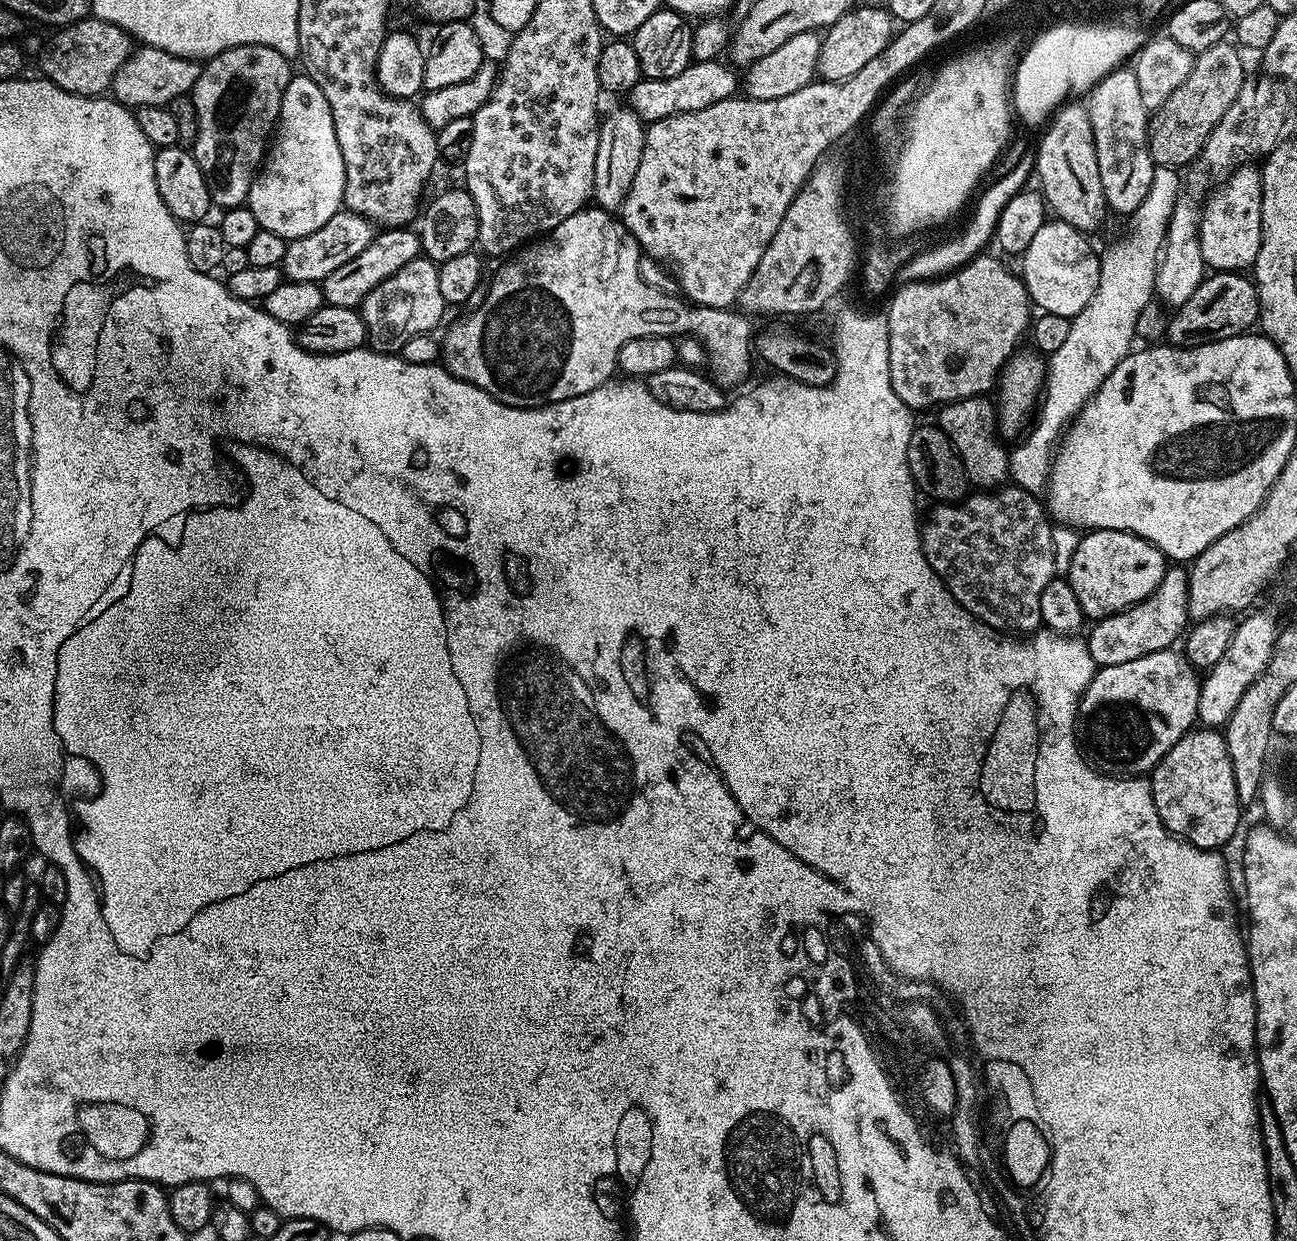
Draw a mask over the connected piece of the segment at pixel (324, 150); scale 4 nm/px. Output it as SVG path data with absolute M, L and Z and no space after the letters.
M306 74L293 75L292 81L286 86L286 94L282 94L280 119L274 129L274 139L267 149L266 159L263 161L262 167L257 171L256 178L250 186L246 207L254 214L254 218L258 218L261 228L270 230L274 234L278 234L283 240L289 241L314 234L314 230L318 230L318 226L326 226L326 222L330 222L330 218L334 218L334 214L341 211L343 202L344 163L342 162L342 150L338 146L338 134L334 134L334 118L330 114L330 102L326 102L326 94L322 94L322 90L318 90L318 86L309 76Z

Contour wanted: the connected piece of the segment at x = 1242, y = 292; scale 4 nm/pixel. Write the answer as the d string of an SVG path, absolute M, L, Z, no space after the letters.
M1217 272L1205 275L1204 281L1186 298L1181 308L1175 309L1172 321L1168 324L1168 336L1177 348L1196 348L1200 344L1209 344L1212 340L1221 340L1231 336L1242 336L1249 331L1251 324L1255 325L1260 318L1260 296L1256 293L1256 285L1247 275L1240 272Z

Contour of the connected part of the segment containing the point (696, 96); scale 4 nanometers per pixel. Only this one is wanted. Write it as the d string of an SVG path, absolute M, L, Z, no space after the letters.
M719 59L698 60L690 62L674 78L641 78L630 93L630 106L644 121L645 125L658 122L662 118L670 118L687 112L706 110L706 106L714 106L723 100L731 100L737 95L736 76L727 63Z

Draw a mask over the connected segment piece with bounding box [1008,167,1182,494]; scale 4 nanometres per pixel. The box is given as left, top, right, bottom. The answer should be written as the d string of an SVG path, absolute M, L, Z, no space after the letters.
M1157 167L1154 178L1150 178L1150 190L1146 190L1146 198L1142 198L1142 206L1131 213L1132 233L1125 240L1118 241L1113 248L1102 252L1100 277L1094 298L1082 306L1078 315L1071 317L1072 325L1066 343L1047 357L1038 415L1027 429L1028 437L1024 441L1021 439L1015 445L1016 449L1011 449L1008 471L1015 487L1024 488L1033 494L1043 493L1049 487L1054 465L1052 447L1056 439L1060 440L1065 429L1080 416L1114 366L1118 366L1118 362L1122 362L1133 351L1132 339L1136 336L1140 315L1147 310L1148 303L1154 300L1156 266L1168 235L1170 214L1174 214L1174 202L1180 191L1181 173L1175 168Z

